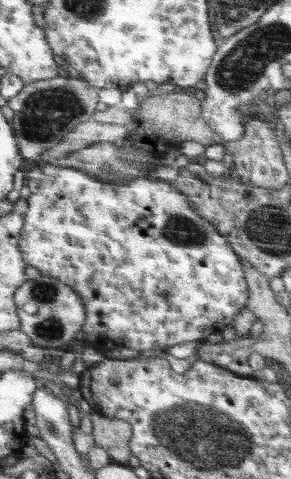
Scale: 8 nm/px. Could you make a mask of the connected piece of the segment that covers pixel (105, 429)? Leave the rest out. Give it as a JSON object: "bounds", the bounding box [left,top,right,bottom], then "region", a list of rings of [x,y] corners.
{"bounds":[91,413,132,463],"region":[[[99,413],[91,415],[95,446],[105,450],[113,462],[128,463],[132,455],[131,424],[119,419],[107,418]]]}

